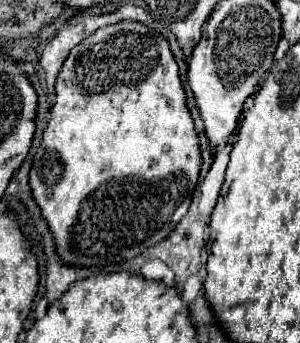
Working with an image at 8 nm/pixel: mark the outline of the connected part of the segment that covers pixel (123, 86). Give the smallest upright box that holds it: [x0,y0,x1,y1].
[30,21,202,265]

